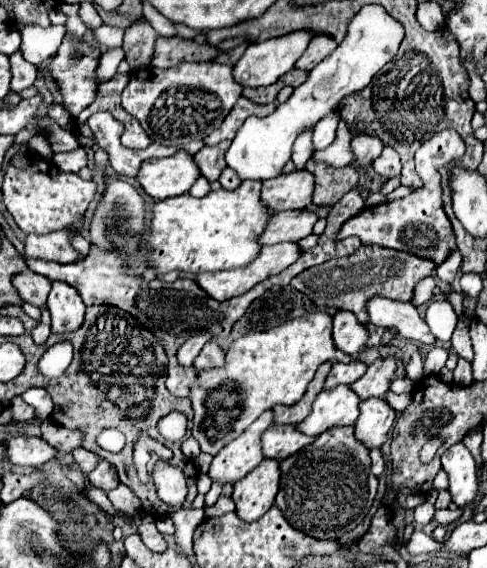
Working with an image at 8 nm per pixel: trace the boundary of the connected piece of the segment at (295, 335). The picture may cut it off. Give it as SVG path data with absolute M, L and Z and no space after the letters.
M305 312L303 316L271 330L249 332L237 338L227 350L227 362L223 368L199 372L189 398L195 412L193 438L199 442L201 450L215 456L265 410L275 404L291 406L299 402L319 364L327 360L349 362L351 356L345 356L339 348L335 348L331 328L333 318L327 312Z

